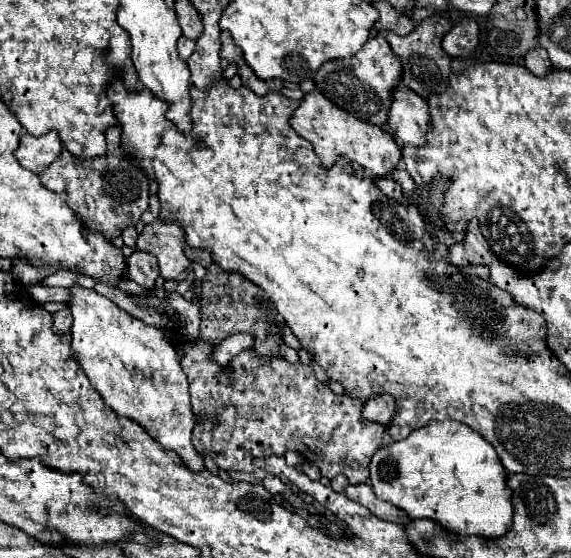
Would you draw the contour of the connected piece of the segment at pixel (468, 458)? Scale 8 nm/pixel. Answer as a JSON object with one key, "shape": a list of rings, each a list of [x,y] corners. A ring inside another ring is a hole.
{"shape":[[[431,421],[427,427],[413,431],[407,439],[391,447],[377,449],[369,463],[369,479],[375,495],[391,505],[403,509],[411,519],[431,519],[455,535],[479,535],[485,539],[499,539],[511,529],[513,507],[511,489],[507,487],[507,473],[491,447],[477,431],[459,421]]]}

